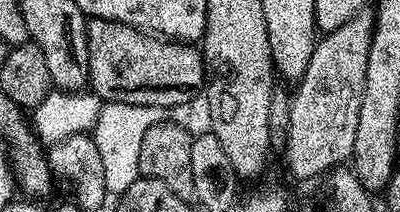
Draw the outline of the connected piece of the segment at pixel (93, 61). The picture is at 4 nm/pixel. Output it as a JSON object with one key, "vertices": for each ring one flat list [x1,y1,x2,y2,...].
{"vertices":[[98,17,92,18,88,27,88,88,102,102,139,104,172,111,202,92,207,70,200,48,189,43,166,43,130,25]]}

